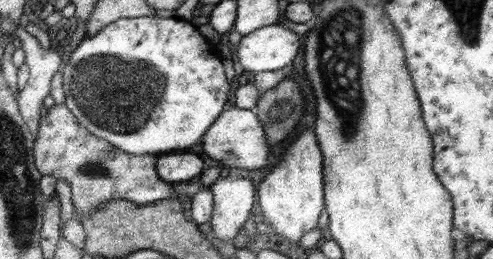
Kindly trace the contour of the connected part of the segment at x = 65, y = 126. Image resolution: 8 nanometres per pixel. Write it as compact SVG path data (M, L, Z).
M55 104L48 110L47 115L39 119L33 156L34 166L38 168L42 176L51 175L56 179L69 181L71 200L75 205L76 218L78 219L88 217L97 207L115 199L124 199L136 205L146 205L173 197L173 184L162 181L156 170L159 155L128 155L124 153L105 139L100 139L84 129L65 104Z

